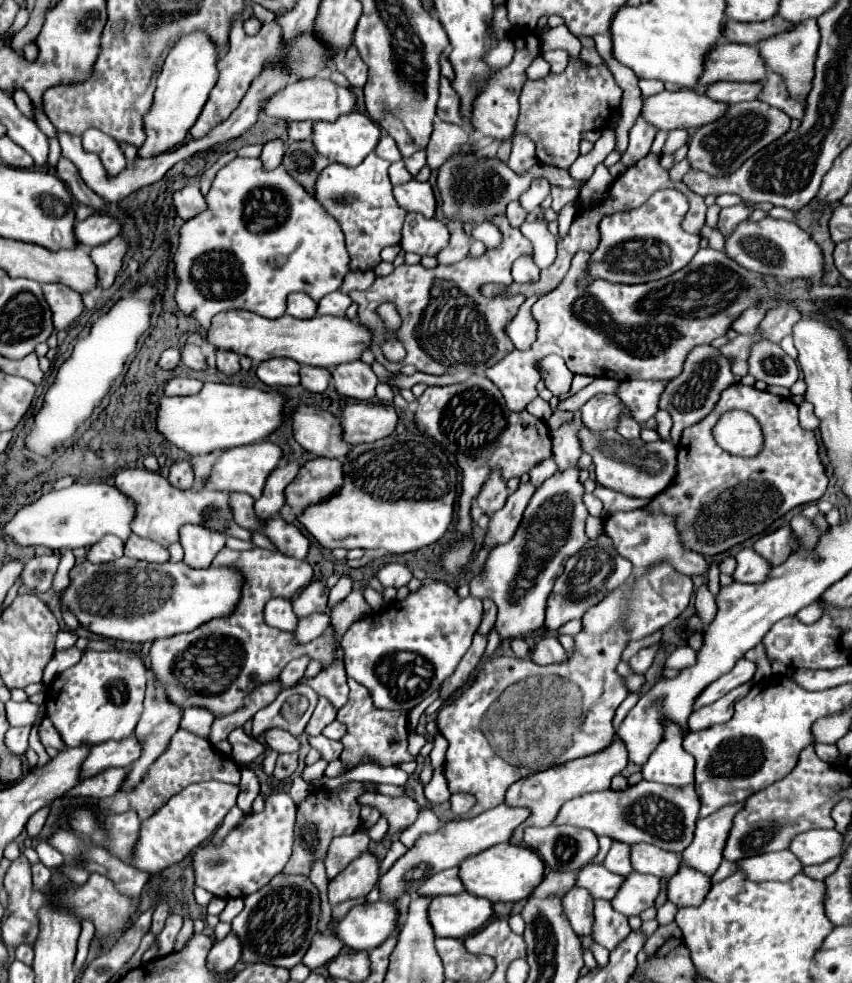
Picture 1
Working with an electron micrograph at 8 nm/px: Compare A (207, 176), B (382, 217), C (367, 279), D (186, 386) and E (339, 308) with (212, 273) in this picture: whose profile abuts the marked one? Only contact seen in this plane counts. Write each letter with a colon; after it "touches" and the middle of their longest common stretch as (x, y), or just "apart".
A: touches (217, 172)
B: touches (339, 226)
C: touches (343, 280)
D: apart
E: touches (327, 294)

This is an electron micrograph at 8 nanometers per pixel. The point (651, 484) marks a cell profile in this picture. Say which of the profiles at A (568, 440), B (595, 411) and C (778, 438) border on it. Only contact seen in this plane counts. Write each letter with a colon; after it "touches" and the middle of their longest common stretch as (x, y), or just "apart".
A: touches (579, 439)
B: touches (596, 431)
C: touches (674, 476)

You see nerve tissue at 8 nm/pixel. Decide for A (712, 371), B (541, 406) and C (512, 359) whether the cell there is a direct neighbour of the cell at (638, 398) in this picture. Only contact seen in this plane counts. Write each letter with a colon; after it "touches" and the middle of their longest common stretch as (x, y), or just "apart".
A: touches (662, 392)
B: apart
C: touches (645, 379)

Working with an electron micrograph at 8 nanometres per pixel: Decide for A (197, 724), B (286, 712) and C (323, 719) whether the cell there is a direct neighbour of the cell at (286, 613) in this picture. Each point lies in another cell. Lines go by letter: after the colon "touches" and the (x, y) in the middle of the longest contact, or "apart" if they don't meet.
A: apart
B: apart
C: apart

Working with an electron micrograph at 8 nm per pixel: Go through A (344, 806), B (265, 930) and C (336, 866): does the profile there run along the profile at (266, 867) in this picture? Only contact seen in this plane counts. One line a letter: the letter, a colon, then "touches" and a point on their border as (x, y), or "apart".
A: touches (293, 839)
B: touches (263, 885)
C: apart

